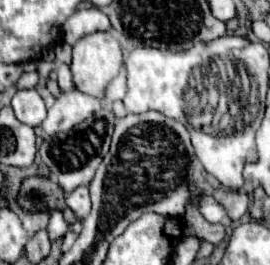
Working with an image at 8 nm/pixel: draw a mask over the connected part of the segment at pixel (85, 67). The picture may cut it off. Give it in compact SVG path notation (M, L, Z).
M101 31L81 37L73 45L71 75L73 85L91 97L103 97L111 79L121 69L123 53L113 31Z

